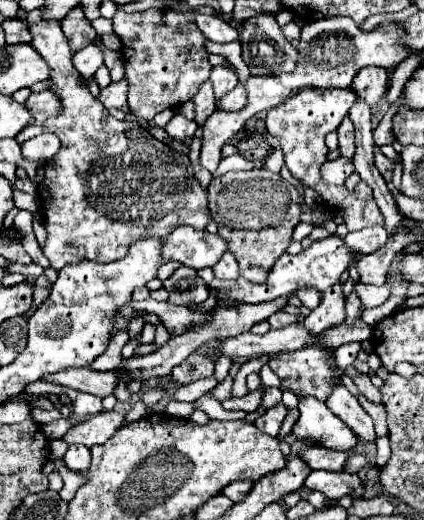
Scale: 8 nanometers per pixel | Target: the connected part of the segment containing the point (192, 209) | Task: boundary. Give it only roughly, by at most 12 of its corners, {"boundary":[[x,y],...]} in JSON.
{"boundary":[[59,23],[37,185],[53,269],[209,223],[185,153],[117,121]]}

